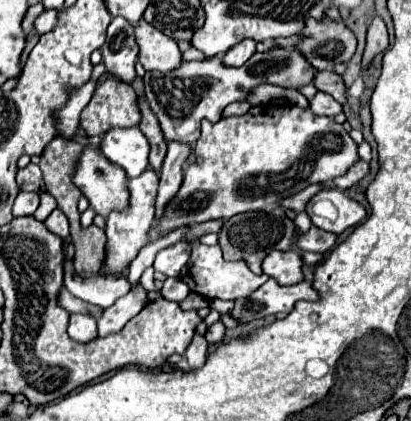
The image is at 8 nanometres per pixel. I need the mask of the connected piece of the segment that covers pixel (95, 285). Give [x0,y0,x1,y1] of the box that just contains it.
[64,260,131,309]

